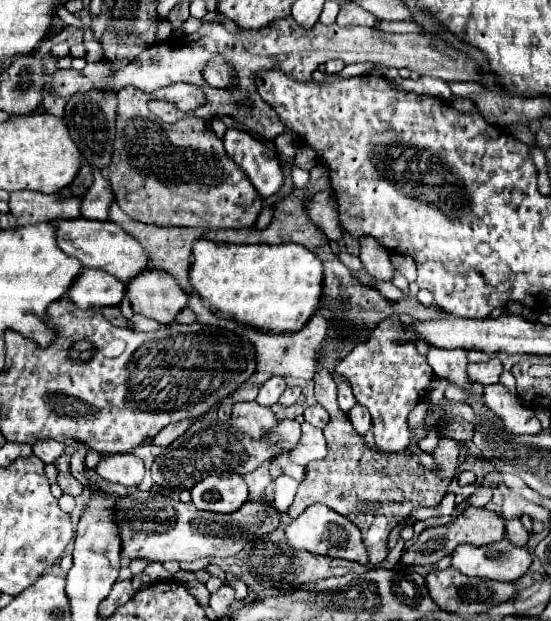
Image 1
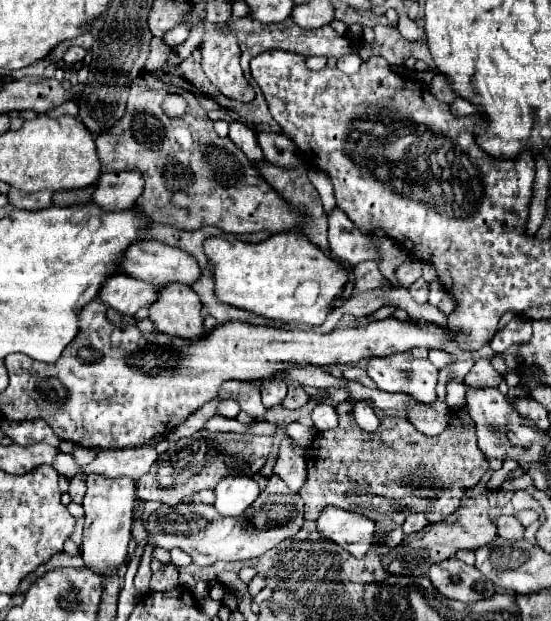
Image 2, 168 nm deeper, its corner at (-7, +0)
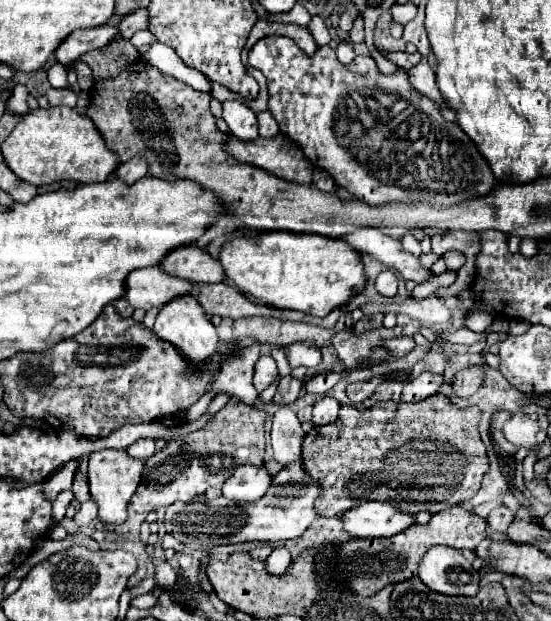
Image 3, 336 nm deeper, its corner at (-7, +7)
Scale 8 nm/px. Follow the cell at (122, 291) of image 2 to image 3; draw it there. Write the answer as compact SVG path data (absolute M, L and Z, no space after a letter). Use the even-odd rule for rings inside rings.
M141 268L127 276L125 298L133 308L161 308L167 302L191 294L193 282L165 274L161 268Z

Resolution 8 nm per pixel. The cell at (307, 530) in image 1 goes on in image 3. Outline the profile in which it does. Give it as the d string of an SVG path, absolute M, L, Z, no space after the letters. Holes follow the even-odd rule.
M365 502L341 516L345 530L359 538L395 536L409 528L415 518L403 514L397 506L389 502Z

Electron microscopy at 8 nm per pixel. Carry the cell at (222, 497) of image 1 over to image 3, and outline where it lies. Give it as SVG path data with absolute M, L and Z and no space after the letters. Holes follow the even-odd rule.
M239 466L233 476L223 484L223 496L237 502L253 502L265 496L273 476L263 466Z

